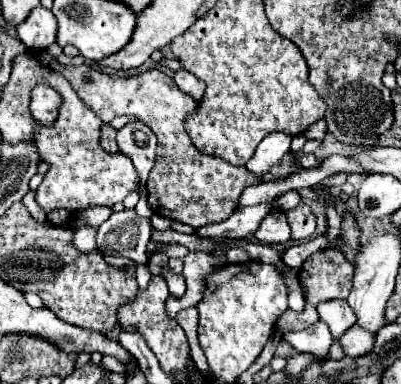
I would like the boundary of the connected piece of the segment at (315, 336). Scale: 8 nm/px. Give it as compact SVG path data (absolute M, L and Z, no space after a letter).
M322 321L310 325L308 329L298 331L298 333L286 333L284 339L300 353L310 353L314 357L328 357L330 347L334 343L334 335L330 333L328 325Z

